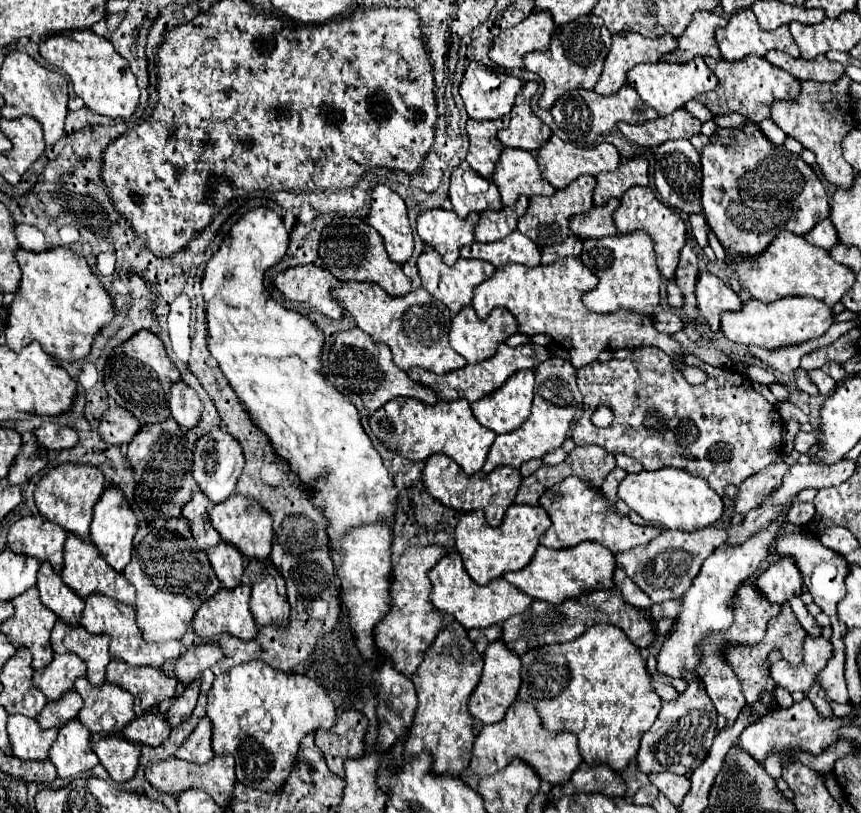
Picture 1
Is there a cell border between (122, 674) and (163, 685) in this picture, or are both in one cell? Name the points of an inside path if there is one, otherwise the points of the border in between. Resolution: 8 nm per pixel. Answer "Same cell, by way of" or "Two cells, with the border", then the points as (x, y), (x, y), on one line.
Same cell, by way of (143, 679)

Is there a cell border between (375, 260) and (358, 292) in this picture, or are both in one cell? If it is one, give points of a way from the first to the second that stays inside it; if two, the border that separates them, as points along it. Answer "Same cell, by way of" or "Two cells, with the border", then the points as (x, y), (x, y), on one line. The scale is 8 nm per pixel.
Two cells, with the border (342, 283), (373, 283), (394, 297), (407, 295), (412, 290)

